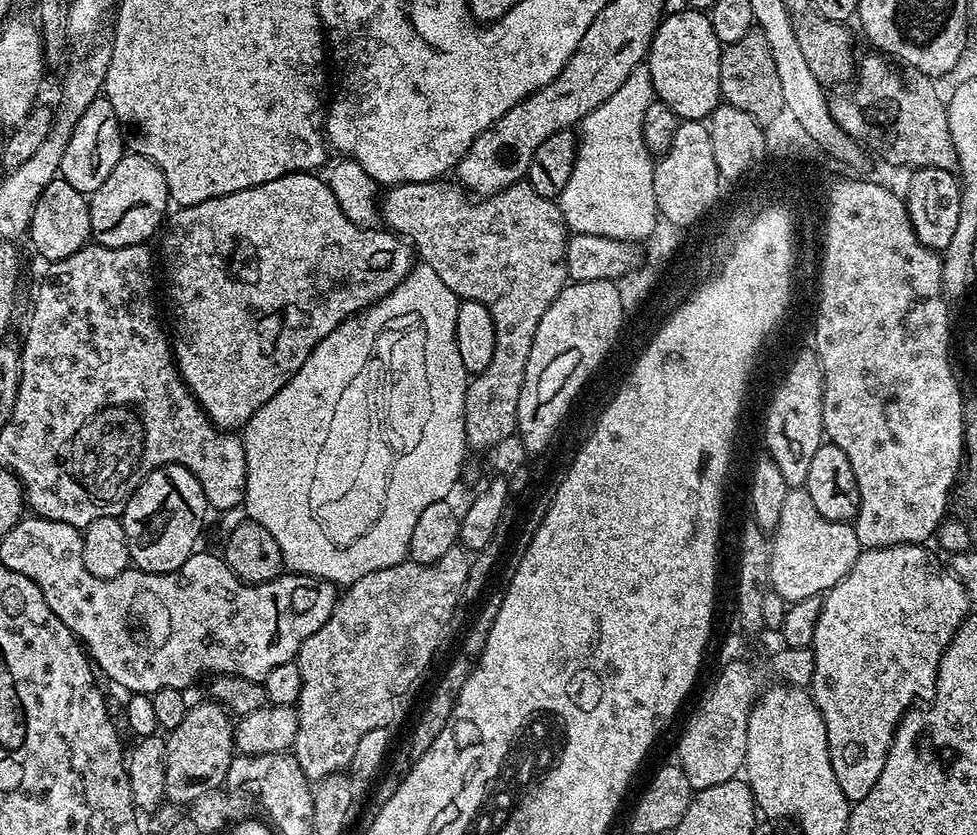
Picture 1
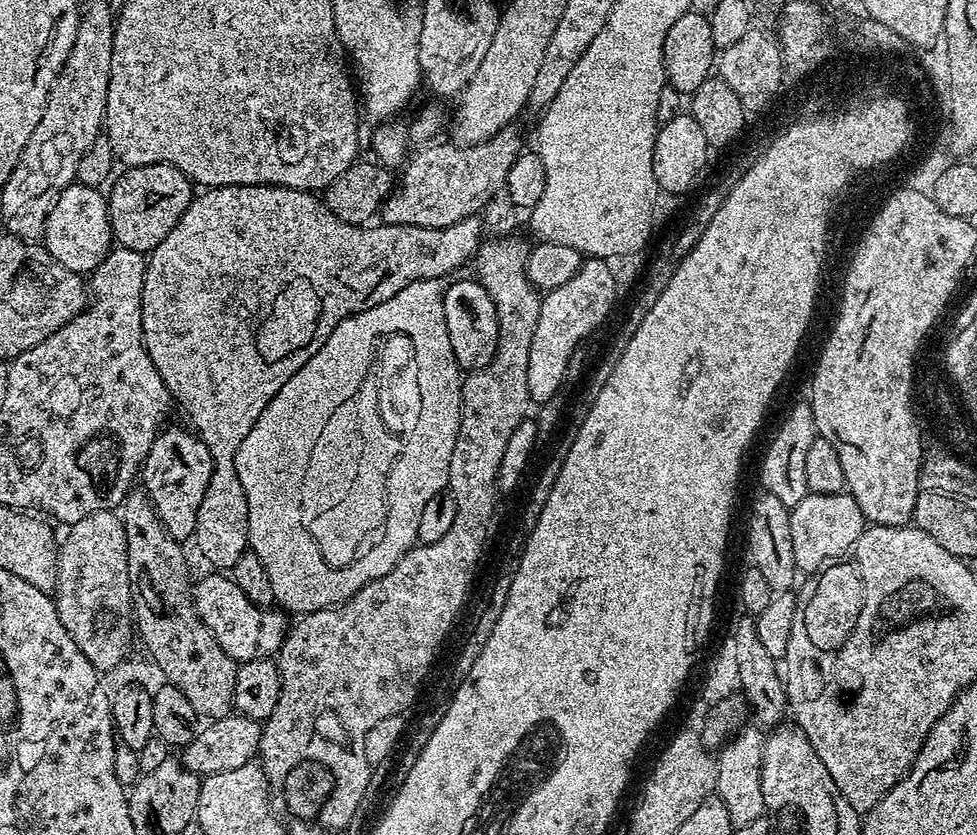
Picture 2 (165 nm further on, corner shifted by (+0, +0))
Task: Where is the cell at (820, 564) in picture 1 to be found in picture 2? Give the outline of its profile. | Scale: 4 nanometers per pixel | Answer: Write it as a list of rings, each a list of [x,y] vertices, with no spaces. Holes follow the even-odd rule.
[[[847,491],[838,494],[809,492],[806,498],[802,498],[802,502],[790,509],[788,517],[790,542],[794,542],[794,562],[801,573],[819,573],[825,566],[851,553],[854,542],[858,542],[866,527],[858,502]]]

